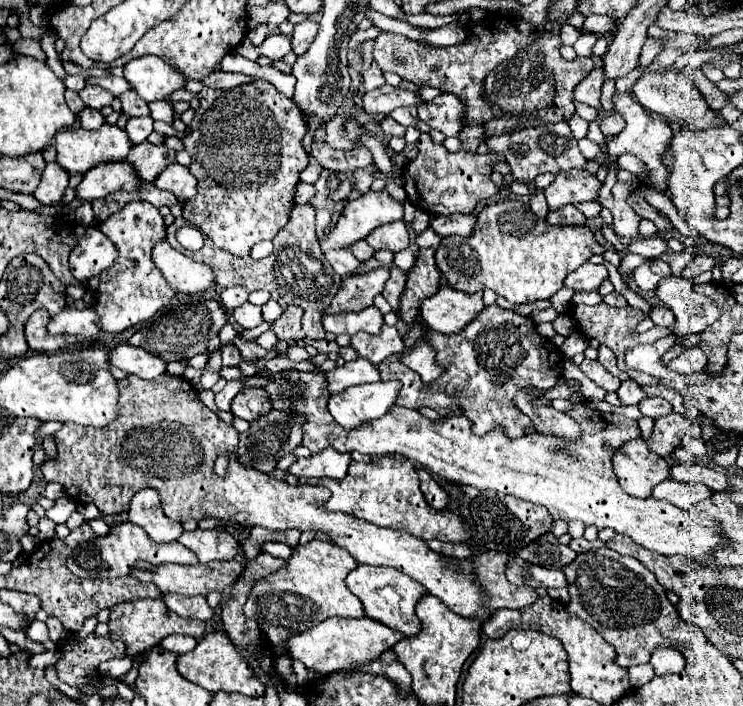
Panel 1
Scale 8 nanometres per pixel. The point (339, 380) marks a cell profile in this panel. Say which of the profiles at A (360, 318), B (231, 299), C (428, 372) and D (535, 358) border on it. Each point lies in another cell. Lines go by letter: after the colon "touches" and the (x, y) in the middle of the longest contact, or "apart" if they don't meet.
A: apart
B: apart
C: apart
D: touches (379, 371)

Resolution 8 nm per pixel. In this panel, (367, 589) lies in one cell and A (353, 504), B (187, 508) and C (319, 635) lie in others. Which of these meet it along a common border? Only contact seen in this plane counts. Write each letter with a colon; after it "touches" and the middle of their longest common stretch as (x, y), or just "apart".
A: apart
B: touches (399, 570)
C: touches (386, 625)

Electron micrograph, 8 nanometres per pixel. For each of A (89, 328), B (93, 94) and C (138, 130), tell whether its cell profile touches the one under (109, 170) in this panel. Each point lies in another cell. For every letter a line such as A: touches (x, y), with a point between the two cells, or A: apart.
A: apart
B: apart
C: apart

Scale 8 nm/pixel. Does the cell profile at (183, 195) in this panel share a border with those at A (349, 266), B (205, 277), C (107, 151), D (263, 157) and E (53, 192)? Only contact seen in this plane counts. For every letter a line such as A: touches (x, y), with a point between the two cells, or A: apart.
A: apart
B: apart
C: apart
D: touches (196, 184)
E: apart

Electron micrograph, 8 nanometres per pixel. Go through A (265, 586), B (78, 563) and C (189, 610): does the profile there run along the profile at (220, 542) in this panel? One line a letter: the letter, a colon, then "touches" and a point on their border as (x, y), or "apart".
A: apart
B: touches (189, 549)
C: apart

